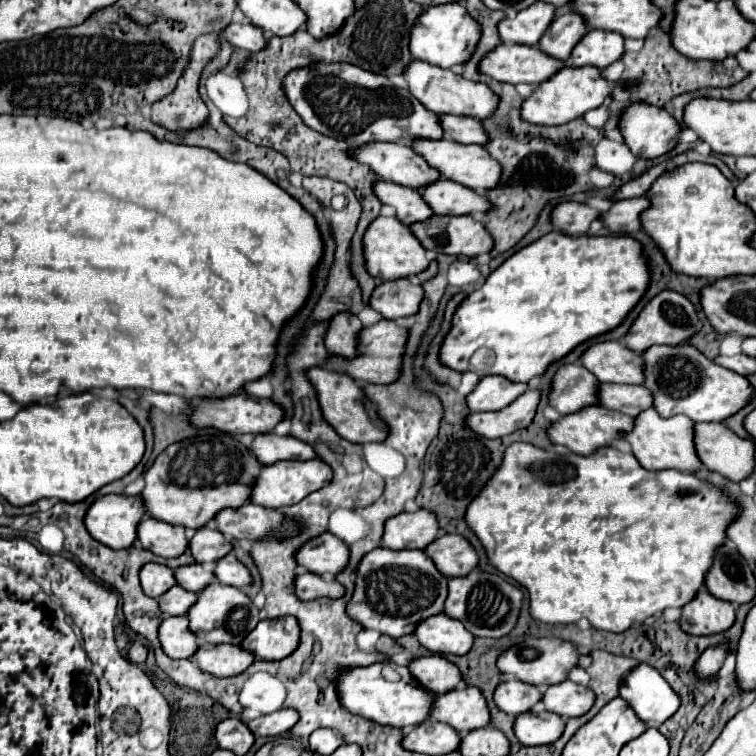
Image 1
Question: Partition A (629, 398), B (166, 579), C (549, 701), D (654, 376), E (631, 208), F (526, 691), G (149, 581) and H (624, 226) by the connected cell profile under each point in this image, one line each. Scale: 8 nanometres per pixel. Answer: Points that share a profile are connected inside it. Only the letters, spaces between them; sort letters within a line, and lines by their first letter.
A
B G
C
D
E H
F

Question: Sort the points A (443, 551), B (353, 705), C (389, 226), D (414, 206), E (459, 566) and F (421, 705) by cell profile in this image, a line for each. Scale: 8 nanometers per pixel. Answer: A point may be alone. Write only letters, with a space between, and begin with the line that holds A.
A E
B F
C
D

